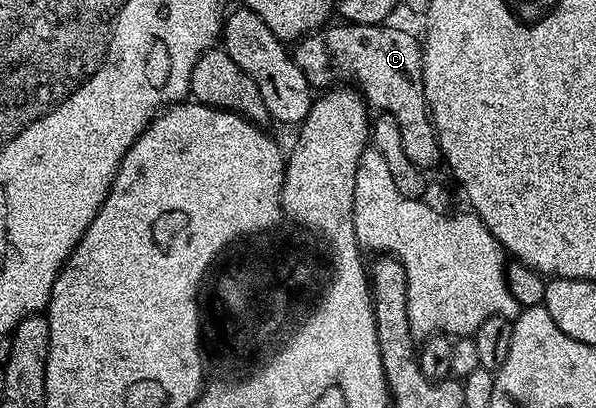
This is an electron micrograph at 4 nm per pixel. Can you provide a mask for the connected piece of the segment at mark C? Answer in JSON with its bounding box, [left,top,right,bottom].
[292,22,443,168]

